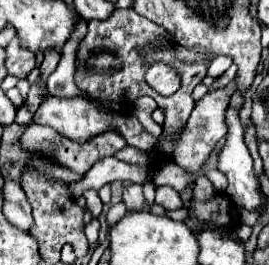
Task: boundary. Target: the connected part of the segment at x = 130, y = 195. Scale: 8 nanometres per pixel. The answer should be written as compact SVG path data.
M131 184L125 188L123 192L123 202L127 206L127 210L141 210L145 206L145 198L143 198L143 190L139 184Z

